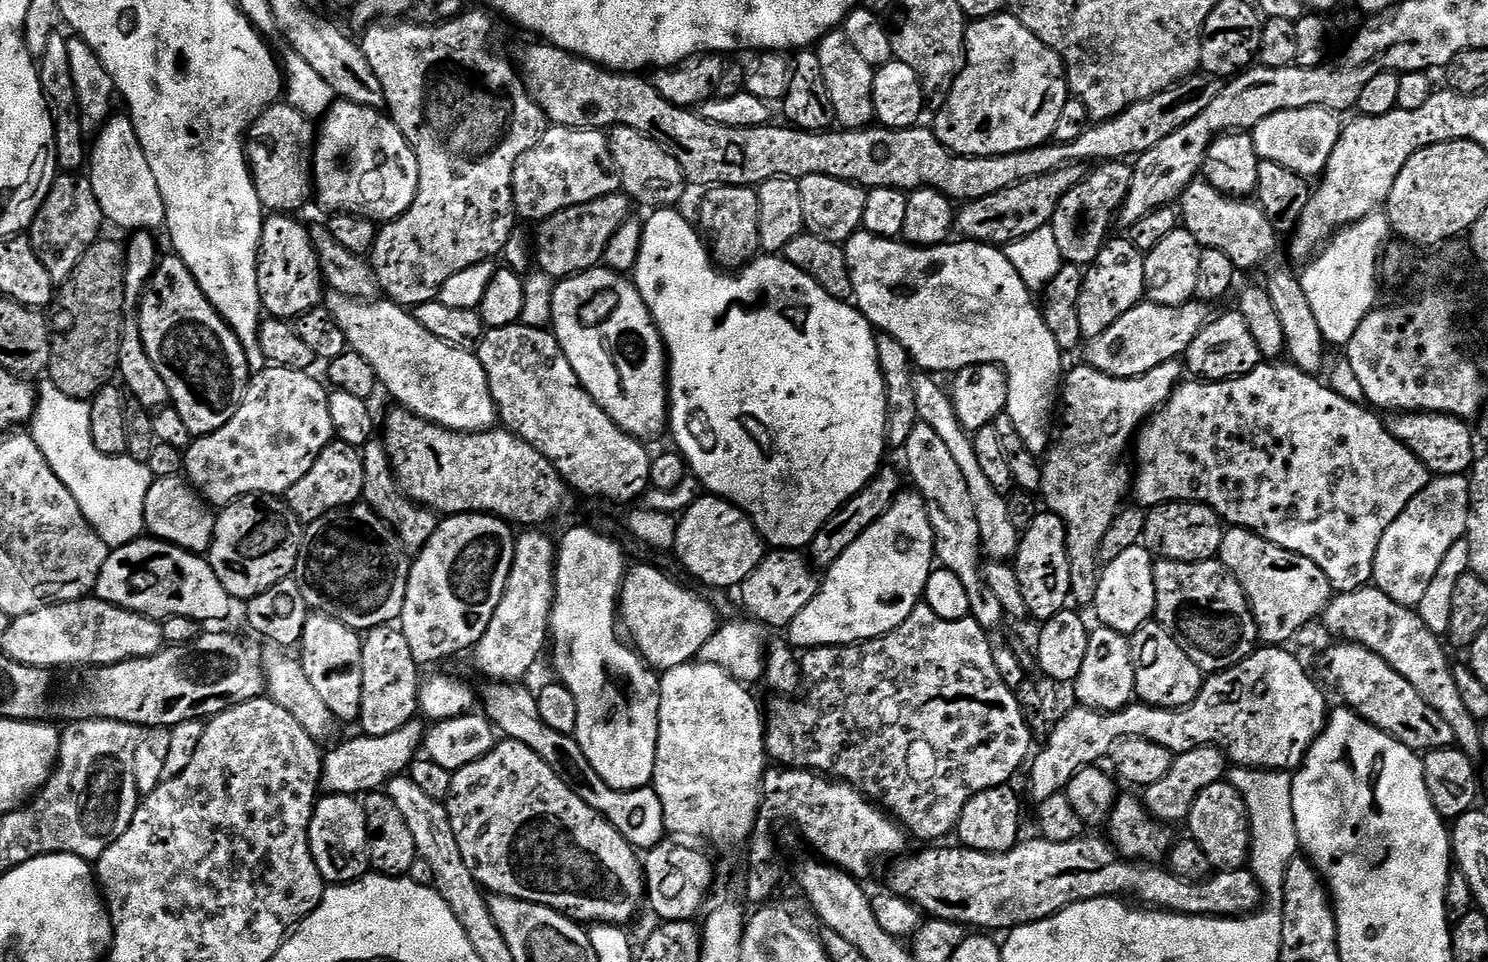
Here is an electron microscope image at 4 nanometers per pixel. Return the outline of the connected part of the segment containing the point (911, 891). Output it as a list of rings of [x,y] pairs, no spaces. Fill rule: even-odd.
[[[1035,838],[1036,840],[1025,839],[1023,842],[1018,842],[1008,852],[979,852],[978,850],[970,850],[963,846],[955,846],[956,848],[940,848],[944,846],[928,846],[925,852],[916,852],[913,856],[909,854],[901,855],[899,858],[893,859],[892,864],[888,868],[888,884],[886,884],[887,891],[894,895],[898,895],[903,899],[906,899],[914,905],[916,909],[919,909],[921,913],[927,914],[929,917],[937,920],[949,920],[955,924],[962,924],[965,926],[971,926],[976,930],[991,930],[993,933],[1003,933],[1005,930],[1011,930],[1013,928],[1021,928],[1027,924],[1033,924],[1039,920],[1049,920],[1051,916],[1055,916],[1057,912],[1061,912],[1063,908],[1068,907],[1069,904],[1077,904],[1083,900],[1097,900],[1099,896],[1110,896],[1113,898],[1123,897],[1123,892],[1133,892],[1138,899],[1139,903],[1144,906],[1151,906],[1156,910],[1163,910],[1166,912],[1175,912],[1178,916],[1219,916],[1221,918],[1239,918],[1241,916],[1250,916],[1253,912],[1257,911],[1261,907],[1262,901],[1265,899],[1264,891],[1261,890],[1260,884],[1256,881],[1256,876],[1247,868],[1235,868],[1229,872],[1223,870],[1213,871],[1205,880],[1199,880],[1198,882],[1190,882],[1184,879],[1183,875],[1177,874],[1176,876],[1172,872],[1167,872],[1166,869],[1160,868],[1164,866],[1157,866],[1152,862],[1133,862],[1131,860],[1125,860],[1111,843],[1107,839],[1101,838],[1101,840],[1088,840],[1089,838],[1081,838],[1074,842],[1050,842],[1043,838]]]

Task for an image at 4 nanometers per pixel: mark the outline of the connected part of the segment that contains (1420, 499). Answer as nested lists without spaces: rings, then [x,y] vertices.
[[[1467,475],[1429,479],[1410,506],[1406,506],[1406,510],[1402,510],[1402,514],[1398,514],[1398,518],[1386,526],[1386,534],[1382,534],[1382,542],[1378,542],[1370,569],[1375,587],[1402,606],[1419,609],[1434,574],[1438,574],[1438,566],[1442,566],[1442,558],[1446,558],[1454,542],[1465,539],[1471,505],[1470,480]]]

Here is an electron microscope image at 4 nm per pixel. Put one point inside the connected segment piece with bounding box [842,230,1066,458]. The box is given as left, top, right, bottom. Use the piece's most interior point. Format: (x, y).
(952, 305)

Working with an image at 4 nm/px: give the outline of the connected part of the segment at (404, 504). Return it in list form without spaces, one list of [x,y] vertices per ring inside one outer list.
[[[383,443],[365,444],[362,455],[364,457],[363,503],[371,506],[372,510],[394,529],[396,536],[404,543],[404,547],[408,549],[409,553],[420,552],[426,546],[426,542],[430,542],[430,538],[434,538],[434,530],[438,530],[441,517],[431,508],[425,508],[423,504],[415,504],[400,489],[400,483],[396,480],[396,471],[392,469],[392,463]]]

